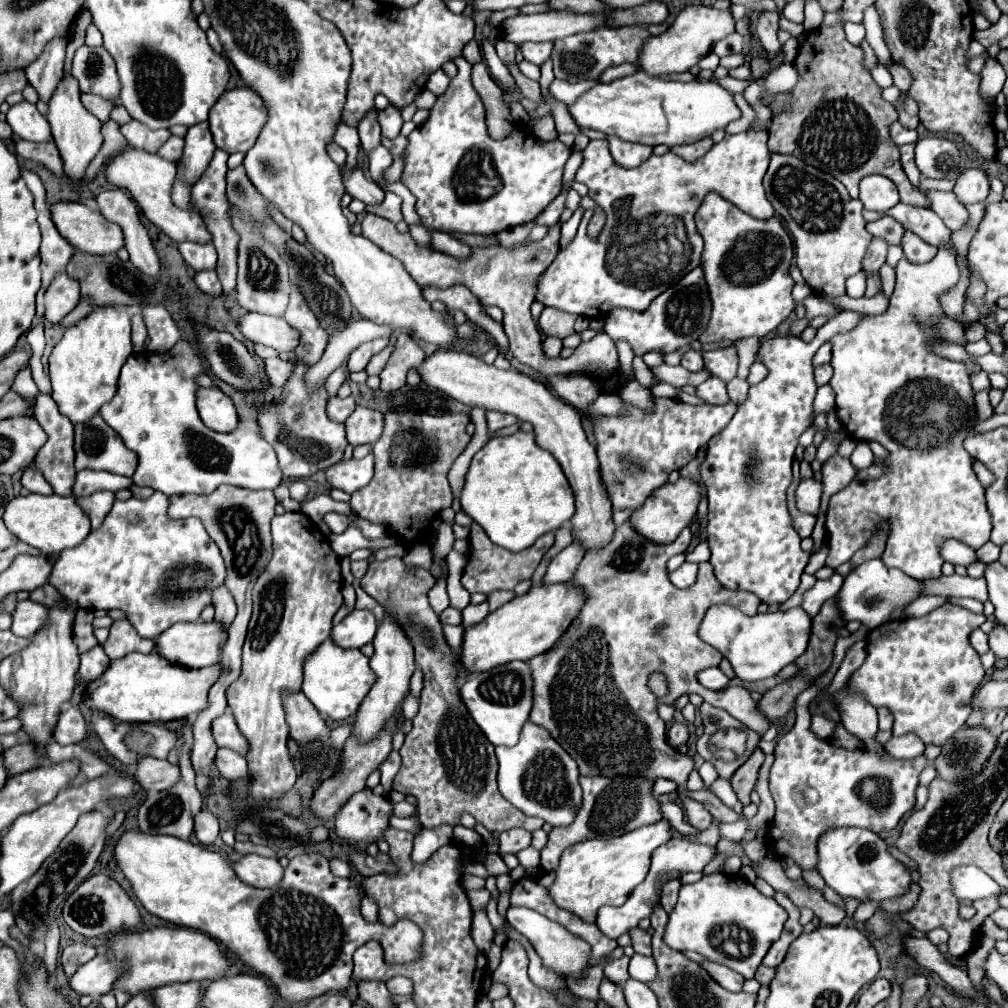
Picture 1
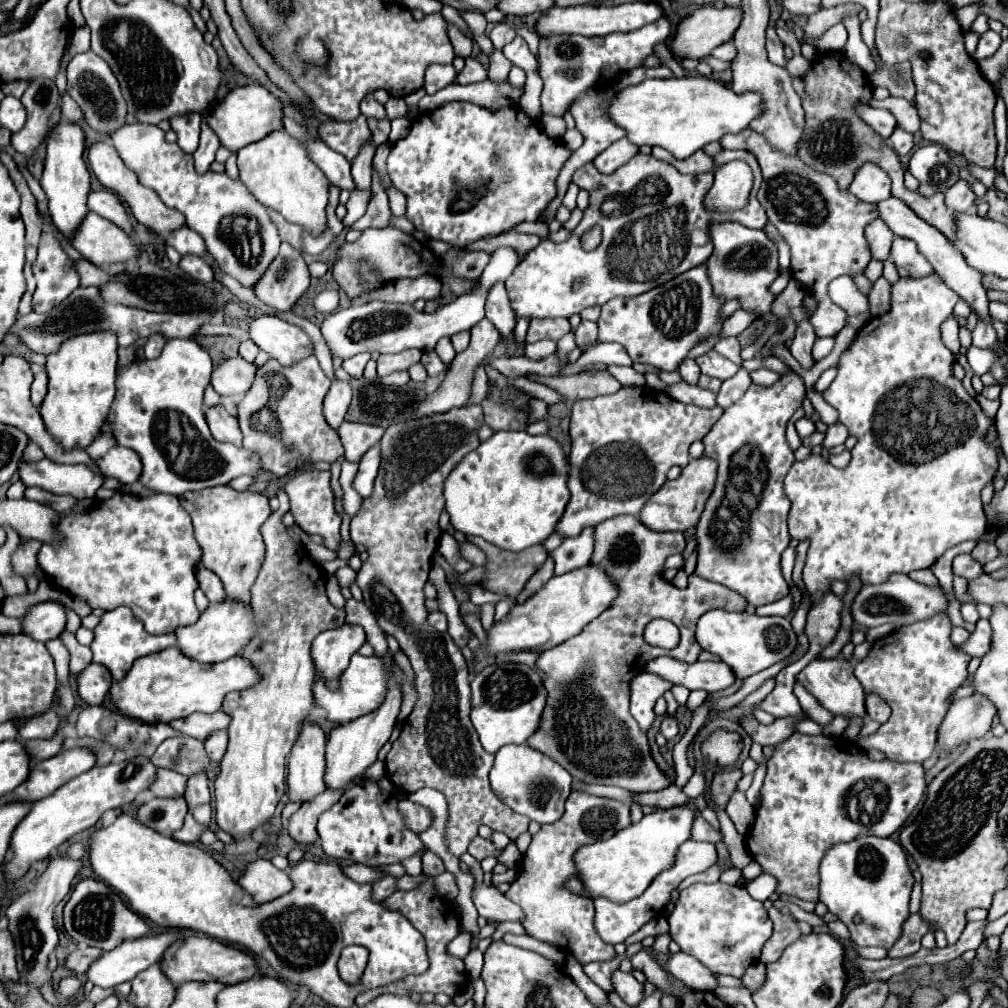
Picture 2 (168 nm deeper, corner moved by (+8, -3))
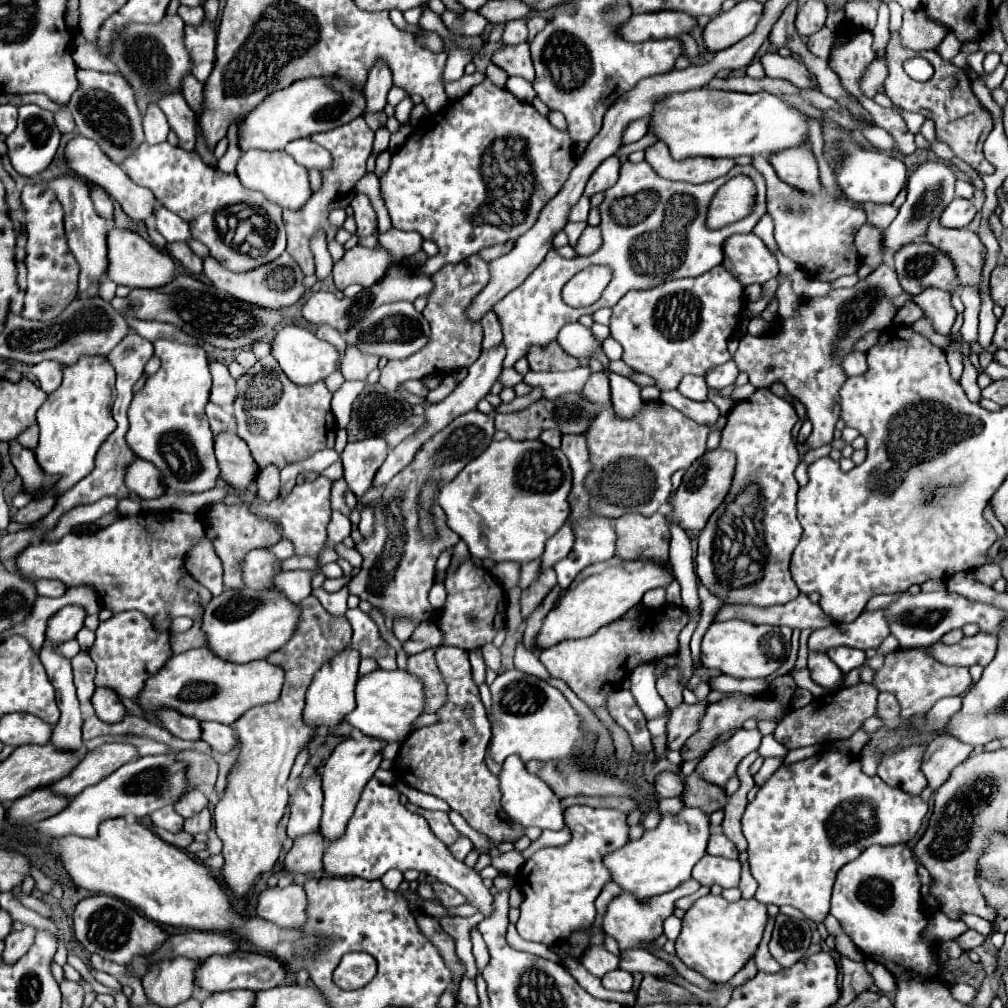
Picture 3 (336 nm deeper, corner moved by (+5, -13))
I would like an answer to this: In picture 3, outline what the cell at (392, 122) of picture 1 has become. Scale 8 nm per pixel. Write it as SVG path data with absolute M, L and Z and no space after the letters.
M377 63L371 71L369 71L369 79L367 85L363 89L365 95L365 113L379 113L385 109L387 105L387 93L393 87L393 79L391 79L391 71L383 65Z

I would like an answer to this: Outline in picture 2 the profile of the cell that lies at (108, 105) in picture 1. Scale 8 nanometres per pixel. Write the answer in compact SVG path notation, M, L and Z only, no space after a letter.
M68 95L62 97L62 107L60 107L60 113L62 113L62 119L64 121L70 121L70 123L80 123L82 121L82 111L80 107L76 105L76 101Z

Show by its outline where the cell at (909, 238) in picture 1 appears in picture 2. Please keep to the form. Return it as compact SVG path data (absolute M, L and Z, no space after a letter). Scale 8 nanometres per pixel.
M894 237L890 257L892 257L900 277L926 277L926 275L932 275L932 265L928 263L928 259L918 251L916 243L912 243L904 237Z

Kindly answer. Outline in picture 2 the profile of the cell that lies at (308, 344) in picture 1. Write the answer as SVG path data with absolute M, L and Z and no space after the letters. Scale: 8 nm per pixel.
M282 245L278 257L256 281L254 295L274 309L288 311L306 293L308 285L310 273L302 253L290 245Z

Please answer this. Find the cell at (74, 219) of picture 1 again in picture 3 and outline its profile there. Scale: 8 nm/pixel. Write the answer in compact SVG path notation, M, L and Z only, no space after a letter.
M113 227L107 235L107 277L111 281L115 281L117 285L127 285L127 287L161 287L167 285L173 277L175 277L175 261L171 259L171 255L161 253L159 249L155 249L149 241L145 241L139 233L133 231L123 231Z

